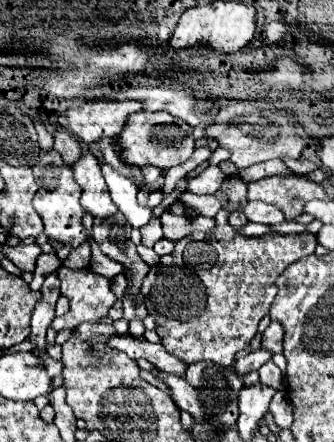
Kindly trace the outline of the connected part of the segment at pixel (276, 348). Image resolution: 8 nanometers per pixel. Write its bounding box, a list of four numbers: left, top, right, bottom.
[262,320,284,354]

